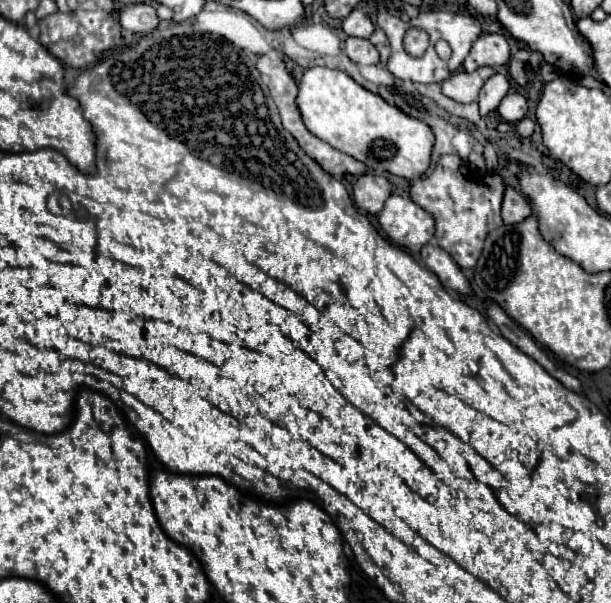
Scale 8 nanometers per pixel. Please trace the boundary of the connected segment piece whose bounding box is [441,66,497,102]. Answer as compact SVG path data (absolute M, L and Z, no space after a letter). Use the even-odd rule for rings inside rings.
M477 68L475 72L455 72L451 78L447 78L441 88L443 88L443 94L457 100L457 102L473 102L477 100L477 94L479 90L483 88L485 80L491 78L493 74L497 74L495 68Z

